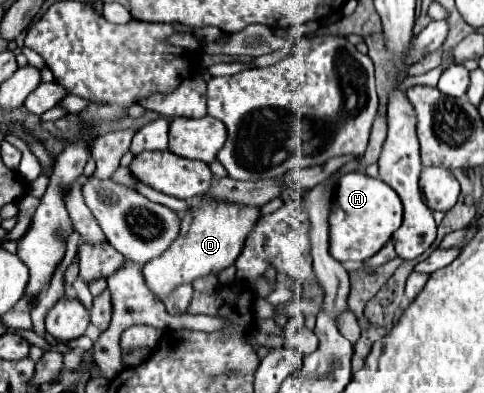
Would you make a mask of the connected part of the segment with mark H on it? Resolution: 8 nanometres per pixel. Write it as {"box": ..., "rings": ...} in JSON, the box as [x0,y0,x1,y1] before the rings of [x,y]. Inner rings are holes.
{"box":[329,172,403,262],"rings":[[[349,172],[339,178],[335,204],[329,216],[331,228],[331,256],[339,262],[355,260],[363,262],[377,254],[391,234],[401,226],[403,206],[397,192],[379,178],[371,178],[363,172]]]}

